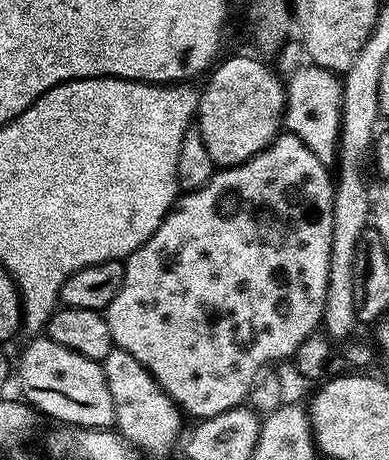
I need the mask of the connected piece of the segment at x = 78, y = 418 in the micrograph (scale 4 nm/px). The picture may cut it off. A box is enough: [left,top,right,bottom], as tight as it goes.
[20,337,114,428]

